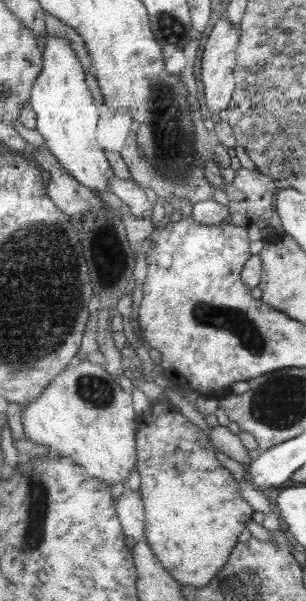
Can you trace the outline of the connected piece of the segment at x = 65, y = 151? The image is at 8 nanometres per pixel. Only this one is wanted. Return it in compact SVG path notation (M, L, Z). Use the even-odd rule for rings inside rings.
M51 36L43 44L43 69L39 73L33 90L30 91L29 105L36 116L36 129L45 140L45 146L67 173L79 184L96 195L107 183L109 165L103 157L101 147L95 141L95 123L101 113L93 107L91 93L85 87L85 75L75 59L67 39Z

